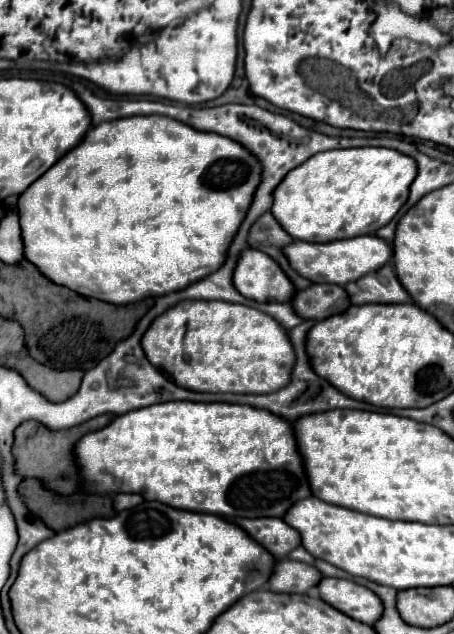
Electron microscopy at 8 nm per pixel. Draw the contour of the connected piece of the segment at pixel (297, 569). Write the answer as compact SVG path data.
M279 560L277 570L273 568L273 576L269 578L269 590L287 592L287 594L307 594L321 580L321 574L315 566L295 562L295 560Z

